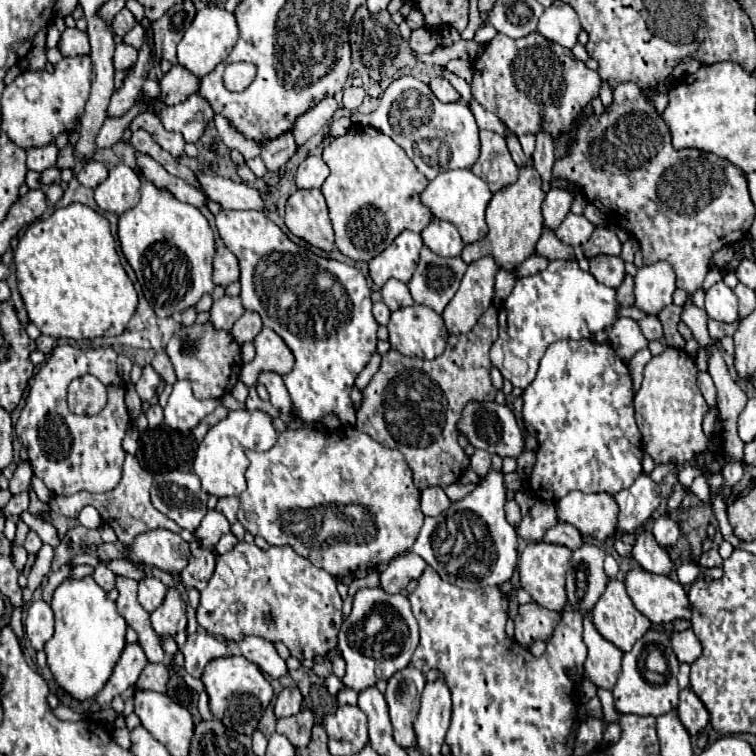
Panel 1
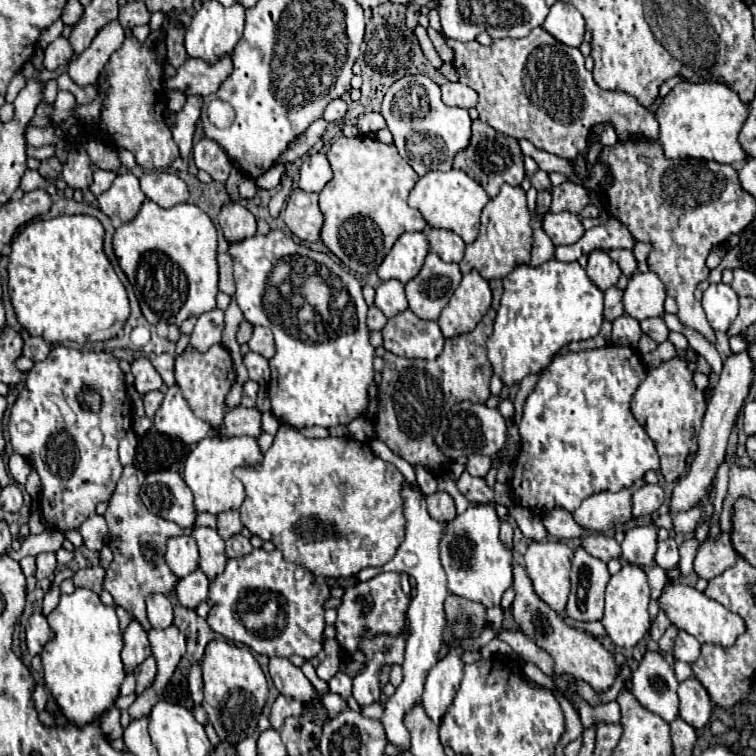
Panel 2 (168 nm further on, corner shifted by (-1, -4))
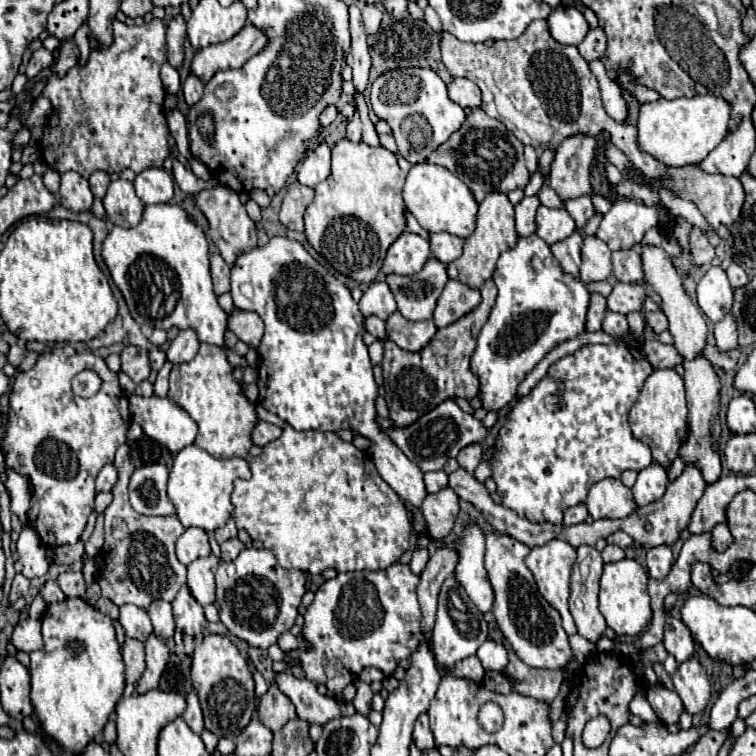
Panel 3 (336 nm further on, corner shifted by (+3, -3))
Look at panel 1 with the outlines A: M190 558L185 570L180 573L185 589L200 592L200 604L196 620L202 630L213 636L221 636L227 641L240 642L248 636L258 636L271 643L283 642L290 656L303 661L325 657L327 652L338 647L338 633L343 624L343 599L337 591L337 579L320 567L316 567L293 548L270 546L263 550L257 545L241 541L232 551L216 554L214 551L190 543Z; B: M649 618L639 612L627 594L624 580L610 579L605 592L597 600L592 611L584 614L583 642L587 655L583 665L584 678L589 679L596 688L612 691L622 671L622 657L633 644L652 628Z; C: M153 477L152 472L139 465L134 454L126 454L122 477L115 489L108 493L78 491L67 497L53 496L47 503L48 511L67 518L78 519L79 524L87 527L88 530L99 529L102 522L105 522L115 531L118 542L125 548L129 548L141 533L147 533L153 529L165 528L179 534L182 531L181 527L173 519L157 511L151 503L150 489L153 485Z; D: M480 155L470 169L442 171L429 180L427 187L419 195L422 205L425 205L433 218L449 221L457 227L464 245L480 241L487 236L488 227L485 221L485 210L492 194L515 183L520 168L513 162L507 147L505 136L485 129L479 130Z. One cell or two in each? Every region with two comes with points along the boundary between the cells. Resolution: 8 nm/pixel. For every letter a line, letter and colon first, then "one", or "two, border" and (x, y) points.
A: two, border (216, 554), (214, 570), (200, 592)
B: two, border (590, 612), (592, 624), (624, 653)
C: two, border (78, 518), (78, 513), (87, 504), (90, 504), (103, 521)
D: two, border (470, 168), (486, 184), (491, 194)

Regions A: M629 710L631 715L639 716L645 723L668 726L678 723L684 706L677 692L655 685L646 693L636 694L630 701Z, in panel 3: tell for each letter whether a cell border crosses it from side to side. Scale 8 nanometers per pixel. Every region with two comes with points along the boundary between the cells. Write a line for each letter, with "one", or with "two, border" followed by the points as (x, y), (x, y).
A: two, border (646, 693), (646, 700), (659, 722)

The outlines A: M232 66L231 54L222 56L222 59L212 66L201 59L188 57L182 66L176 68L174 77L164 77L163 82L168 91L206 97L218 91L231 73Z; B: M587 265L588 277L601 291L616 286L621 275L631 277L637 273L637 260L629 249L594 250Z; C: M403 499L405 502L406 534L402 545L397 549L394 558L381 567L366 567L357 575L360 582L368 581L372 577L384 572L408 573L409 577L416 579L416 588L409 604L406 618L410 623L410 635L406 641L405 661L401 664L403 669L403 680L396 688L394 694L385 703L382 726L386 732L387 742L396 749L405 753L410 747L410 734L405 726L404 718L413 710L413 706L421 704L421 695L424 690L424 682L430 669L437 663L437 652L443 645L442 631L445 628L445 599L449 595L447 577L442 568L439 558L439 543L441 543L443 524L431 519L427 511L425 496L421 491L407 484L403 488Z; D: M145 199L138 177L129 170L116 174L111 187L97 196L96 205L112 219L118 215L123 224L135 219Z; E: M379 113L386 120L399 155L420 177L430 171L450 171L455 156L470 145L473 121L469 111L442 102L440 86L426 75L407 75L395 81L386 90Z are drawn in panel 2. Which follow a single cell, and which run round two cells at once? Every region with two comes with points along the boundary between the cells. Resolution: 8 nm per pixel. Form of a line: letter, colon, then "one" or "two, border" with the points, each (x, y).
A: one
B: two, border (605, 250), (615, 262), (623, 274)
C: one
D: one
E: one

